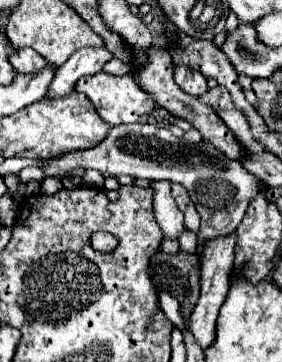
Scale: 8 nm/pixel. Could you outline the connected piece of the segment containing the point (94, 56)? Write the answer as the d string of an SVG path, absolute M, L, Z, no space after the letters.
M80 49L76 51L62 67L56 69L54 79L48 87L46 97L48 99L60 99L74 91L74 85L84 75L94 75L102 71L102 65L110 61L112 55L108 55L108 49Z

